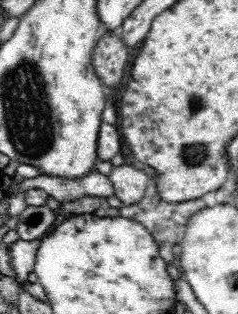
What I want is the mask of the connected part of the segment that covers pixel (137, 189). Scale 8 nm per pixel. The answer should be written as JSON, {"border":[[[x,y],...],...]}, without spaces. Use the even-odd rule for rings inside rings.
{"border":[[[128,164],[113,167],[109,175],[114,194],[124,206],[138,205],[142,201],[150,177],[148,170],[136,170]]]}

